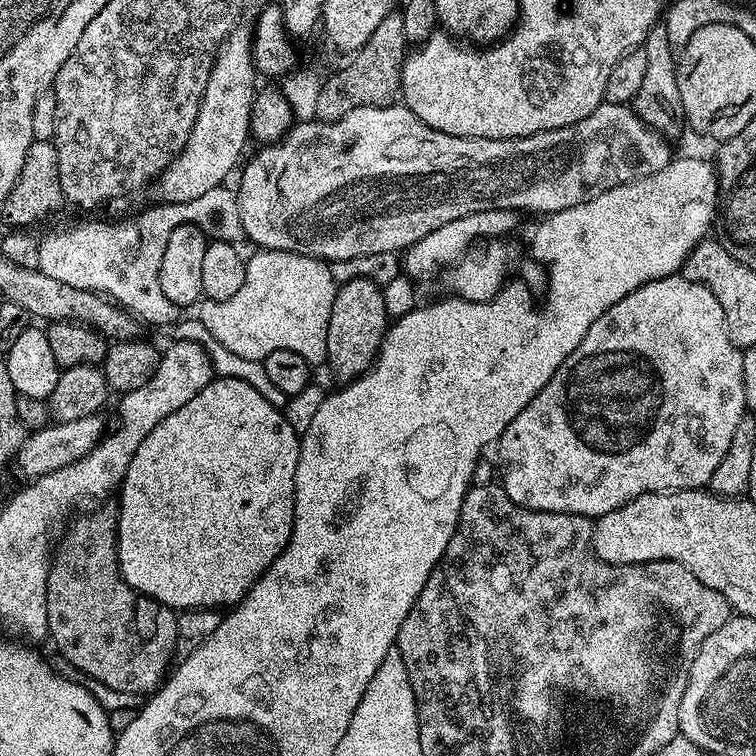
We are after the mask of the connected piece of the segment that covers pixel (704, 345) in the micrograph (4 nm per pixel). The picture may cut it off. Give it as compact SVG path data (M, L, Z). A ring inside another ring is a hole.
M683 274L658 278L654 282L646 282L638 286L626 298L614 302L602 318L586 330L586 338L574 346L574 354L554 370L554 378L538 390L538 394L506 426L498 441L500 448L500 477L499 483L510 494L510 498L518 506L538 510L539 512L561 512L562 514L578 514L589 518L599 518L610 514L610 510L618 510L626 506L634 498L638 498L647 492L674 492L677 488L704 488L710 482L714 470L718 470L718 462L726 450L730 450L730 442L734 438L734 430L738 430L738 422L746 414L748 403L746 402L746 390L742 390L742 358L743 351L730 342L728 328L724 325L722 306L718 298L705 284L699 284L693 280L687 280Z

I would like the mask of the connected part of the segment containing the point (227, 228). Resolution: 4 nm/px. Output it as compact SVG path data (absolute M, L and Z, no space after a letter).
M221 186L190 202L156 202L153 208L146 209L126 224L76 224L73 228L52 232L40 240L39 269L58 282L66 282L66 286L108 297L137 321L172 326L181 319L182 310L162 294L158 274L162 270L162 254L170 233L183 224L198 226L213 241L235 245L238 240L245 239L236 192Z

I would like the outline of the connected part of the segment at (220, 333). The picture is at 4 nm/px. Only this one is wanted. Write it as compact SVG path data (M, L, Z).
M265 248L253 253L252 257L247 257L245 278L238 292L226 301L201 299L194 308L195 318L202 322L214 339L240 358L263 361L276 350L282 349L298 354L310 366L323 365L328 356L326 330L338 287L338 280L332 277L332 272L328 269L331 267L325 261L315 260L313 256L303 256L297 252Z

